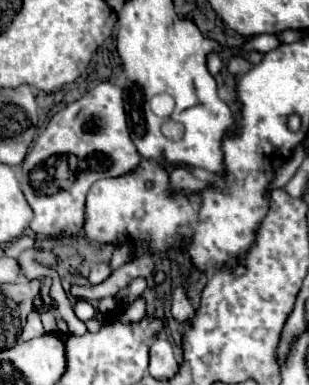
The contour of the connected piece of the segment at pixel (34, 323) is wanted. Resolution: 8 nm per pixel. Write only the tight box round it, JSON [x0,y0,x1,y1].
[21,313,45,341]

